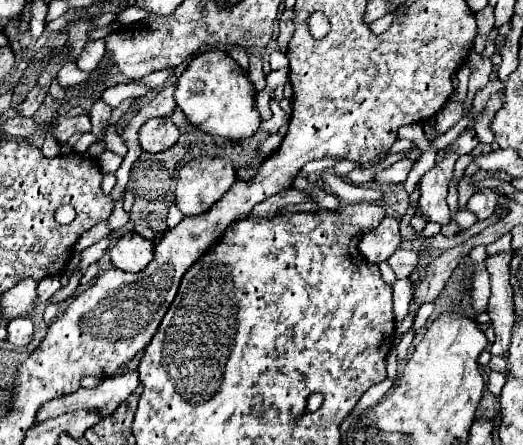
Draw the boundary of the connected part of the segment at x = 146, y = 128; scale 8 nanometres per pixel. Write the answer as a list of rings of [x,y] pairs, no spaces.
[[[152,118],[140,128],[140,146],[144,152],[162,152],[176,144],[180,132],[170,118]]]

